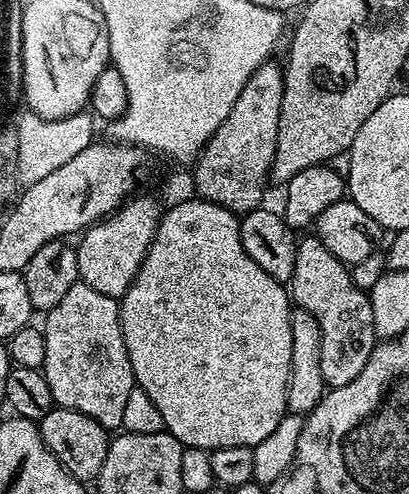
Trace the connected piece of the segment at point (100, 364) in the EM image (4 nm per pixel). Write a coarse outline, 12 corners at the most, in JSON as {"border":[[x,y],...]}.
{"border":[[79,280],[44,314],[55,403],[121,427],[119,299]]}

